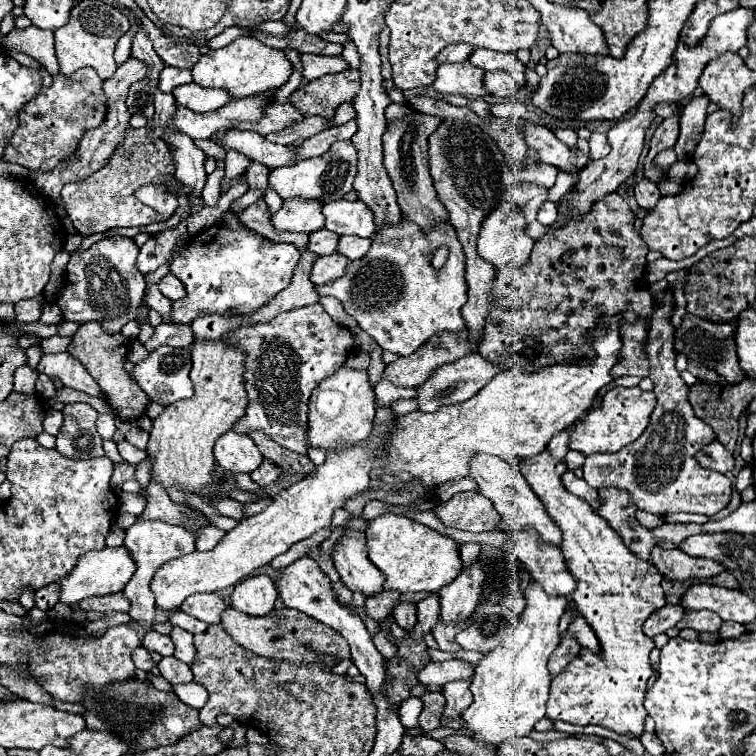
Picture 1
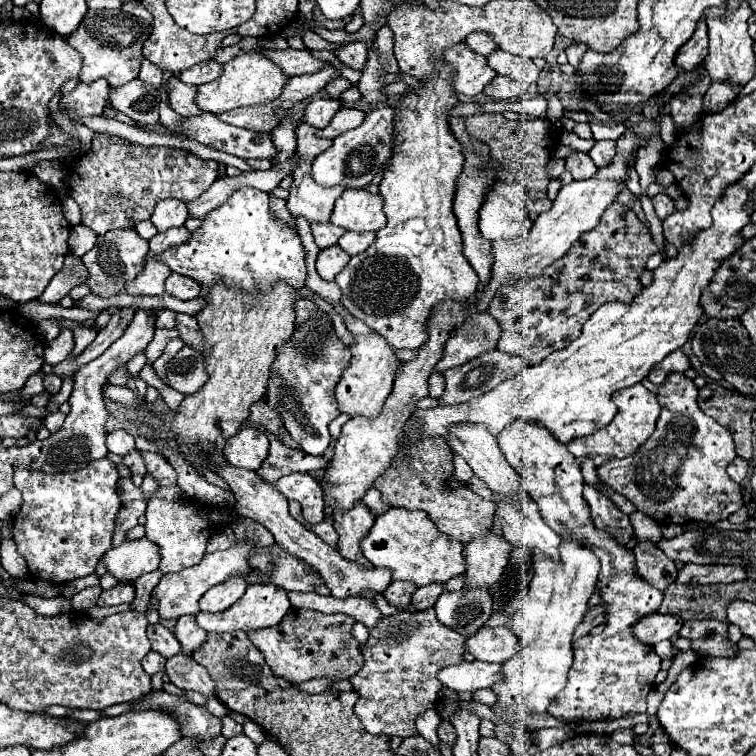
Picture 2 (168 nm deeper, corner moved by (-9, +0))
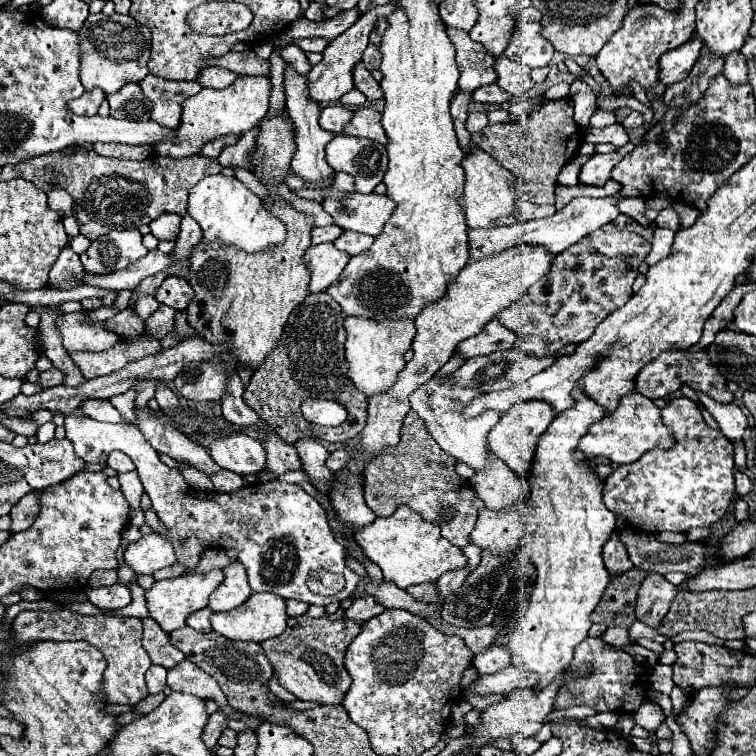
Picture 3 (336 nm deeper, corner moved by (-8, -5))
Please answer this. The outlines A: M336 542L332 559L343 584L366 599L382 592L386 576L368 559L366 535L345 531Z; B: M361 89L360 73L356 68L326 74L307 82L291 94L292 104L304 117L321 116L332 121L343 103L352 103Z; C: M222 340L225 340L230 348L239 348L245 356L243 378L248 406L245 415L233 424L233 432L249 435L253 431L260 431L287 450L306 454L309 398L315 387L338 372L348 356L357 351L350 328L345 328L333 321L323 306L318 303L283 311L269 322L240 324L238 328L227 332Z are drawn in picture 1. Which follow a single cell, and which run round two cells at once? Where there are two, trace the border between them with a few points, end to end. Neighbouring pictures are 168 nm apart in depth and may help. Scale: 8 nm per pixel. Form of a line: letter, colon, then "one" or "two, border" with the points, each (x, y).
A: one
B: one
C: one

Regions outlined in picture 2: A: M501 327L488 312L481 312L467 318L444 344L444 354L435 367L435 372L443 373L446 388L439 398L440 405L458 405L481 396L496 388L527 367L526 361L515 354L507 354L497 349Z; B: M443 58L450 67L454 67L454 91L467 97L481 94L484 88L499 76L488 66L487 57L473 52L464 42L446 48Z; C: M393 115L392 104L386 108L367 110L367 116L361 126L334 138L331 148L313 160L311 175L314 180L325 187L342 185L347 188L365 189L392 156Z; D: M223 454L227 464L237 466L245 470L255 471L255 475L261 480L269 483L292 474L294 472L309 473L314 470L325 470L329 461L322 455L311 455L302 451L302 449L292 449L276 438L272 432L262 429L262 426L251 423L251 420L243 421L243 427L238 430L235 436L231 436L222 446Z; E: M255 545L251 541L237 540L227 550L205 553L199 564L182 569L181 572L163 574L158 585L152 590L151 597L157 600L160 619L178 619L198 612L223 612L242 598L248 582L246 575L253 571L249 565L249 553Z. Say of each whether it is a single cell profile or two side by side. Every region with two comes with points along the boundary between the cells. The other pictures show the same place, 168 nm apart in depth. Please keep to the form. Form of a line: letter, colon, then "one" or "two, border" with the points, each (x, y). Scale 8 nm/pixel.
A: two, border (496, 349), (484, 351), (461, 365), (449, 367), (443, 373)
B: one
C: one
D: two, border (243, 427), (249, 426), (259, 429), (268, 441), (268, 453), (255, 471)
E: two, border (245, 575), (234, 574), (223, 582), (216, 583), (210, 587), (198, 601), (200, 610)

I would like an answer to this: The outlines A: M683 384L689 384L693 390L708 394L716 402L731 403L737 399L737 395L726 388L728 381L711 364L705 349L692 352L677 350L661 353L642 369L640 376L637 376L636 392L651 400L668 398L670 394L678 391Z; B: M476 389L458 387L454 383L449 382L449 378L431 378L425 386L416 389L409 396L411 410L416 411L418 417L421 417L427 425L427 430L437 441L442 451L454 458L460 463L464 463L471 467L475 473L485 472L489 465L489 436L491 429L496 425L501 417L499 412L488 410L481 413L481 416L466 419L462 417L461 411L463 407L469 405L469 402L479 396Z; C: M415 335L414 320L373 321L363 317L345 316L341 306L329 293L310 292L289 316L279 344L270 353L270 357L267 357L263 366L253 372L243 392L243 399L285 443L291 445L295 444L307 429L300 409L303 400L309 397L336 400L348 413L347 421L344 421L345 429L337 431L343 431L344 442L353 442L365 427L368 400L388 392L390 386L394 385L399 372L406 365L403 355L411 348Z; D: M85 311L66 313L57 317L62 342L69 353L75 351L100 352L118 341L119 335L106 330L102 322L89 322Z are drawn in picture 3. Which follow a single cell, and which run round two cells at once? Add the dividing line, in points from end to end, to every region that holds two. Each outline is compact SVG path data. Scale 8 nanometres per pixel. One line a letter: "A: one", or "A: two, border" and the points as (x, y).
A: one
B: one
C: two, border (345, 316), (342, 325), (345, 331), (343, 355), (348, 379), (368, 399)
D: one

